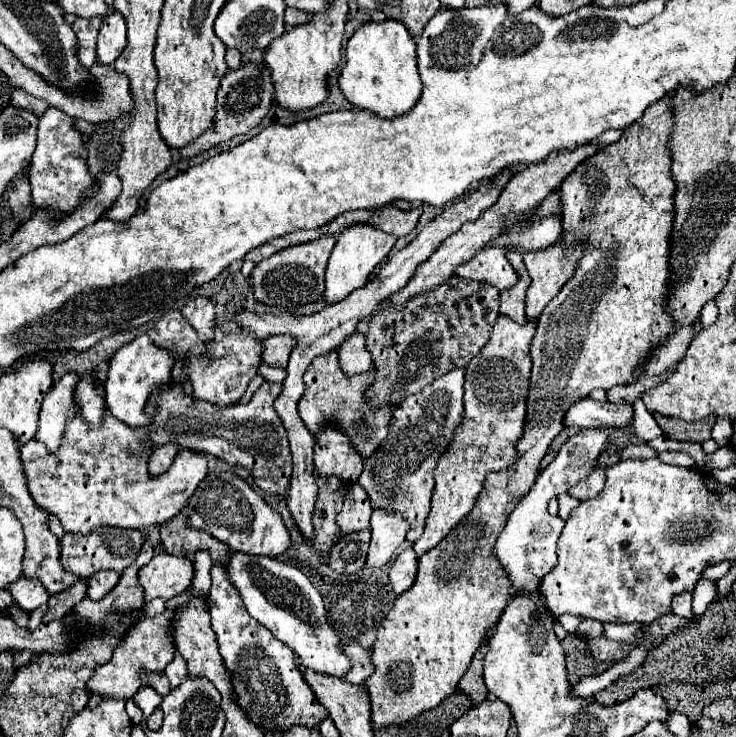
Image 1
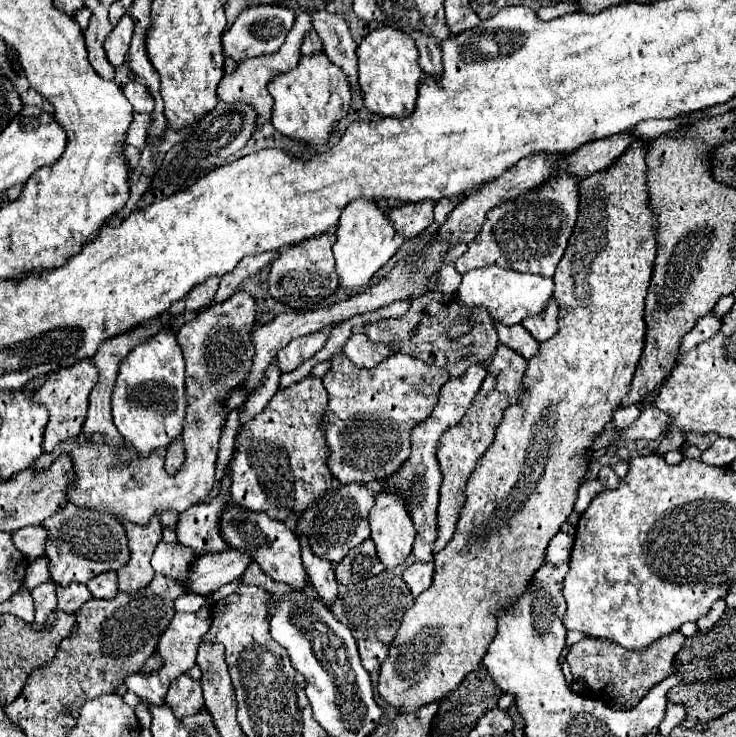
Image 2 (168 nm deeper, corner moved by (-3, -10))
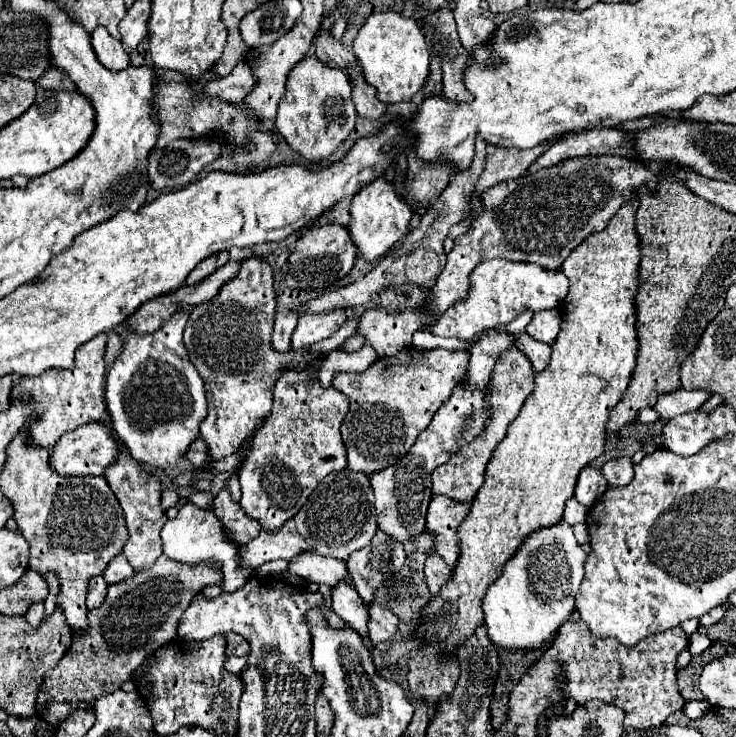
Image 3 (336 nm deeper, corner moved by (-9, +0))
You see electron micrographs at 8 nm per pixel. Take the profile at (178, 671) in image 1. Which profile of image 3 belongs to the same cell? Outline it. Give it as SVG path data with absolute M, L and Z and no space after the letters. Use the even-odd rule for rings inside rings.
M230 656L230 658L226 660L226 663L224 663L224 668L232 674L239 674L242 668L247 663L247 659L248 659L247 656L244 657Z

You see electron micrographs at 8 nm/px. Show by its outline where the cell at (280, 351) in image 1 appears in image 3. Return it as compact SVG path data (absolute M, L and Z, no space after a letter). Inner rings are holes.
M330 309L330 313L306 313L298 319L298 327L292 335L292 349L310 347L322 339L334 335L346 321L346 309Z

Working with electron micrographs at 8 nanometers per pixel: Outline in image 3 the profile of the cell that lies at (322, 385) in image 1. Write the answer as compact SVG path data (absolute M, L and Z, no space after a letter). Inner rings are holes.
M406 347L394 357L380 357L362 375L354 375L354 373L336 375L332 381L332 387L342 391L350 399L350 411L342 423L342 441L348 451L348 467L352 471L362 471L368 475L388 465L394 465L394 461L404 457L410 445L414 445L418 433L430 425L434 413L450 397L454 385L458 385L464 379L466 369L468 369L468 351L464 349L422 351L416 347Z

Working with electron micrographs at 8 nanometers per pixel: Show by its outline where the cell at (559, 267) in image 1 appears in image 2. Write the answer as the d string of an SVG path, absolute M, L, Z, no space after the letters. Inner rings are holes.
M552 297L552 303L548 303L548 307L540 315L534 315L532 319L524 319L522 325L530 331L530 335L536 341L546 341L558 331L558 313L560 307L556 307L556 299Z

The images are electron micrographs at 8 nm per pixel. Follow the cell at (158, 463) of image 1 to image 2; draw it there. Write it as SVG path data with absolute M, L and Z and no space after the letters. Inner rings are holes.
M176 441L176 443L170 443L170 447L166 449L166 473L172 475L180 469L180 465L184 463L184 449L182 449L182 443Z

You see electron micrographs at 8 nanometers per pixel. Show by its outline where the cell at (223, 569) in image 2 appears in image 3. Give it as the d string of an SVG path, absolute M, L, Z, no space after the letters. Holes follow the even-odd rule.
M342 469L330 473L322 479L318 489L308 497L306 505L290 519L280 531L260 531L260 535L246 545L246 551L240 555L252 569L274 559L294 559L298 553L318 553L348 561L348 557L366 547L374 533L378 531L374 493L366 473L356 473L352 469Z

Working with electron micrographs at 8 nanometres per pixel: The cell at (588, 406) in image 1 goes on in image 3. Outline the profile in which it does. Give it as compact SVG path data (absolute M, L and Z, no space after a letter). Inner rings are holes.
M678 389L674 393L666 393L664 397L658 399L658 403L654 405L654 409L660 413L662 419L672 419L676 415L688 413L698 409L704 401L708 401L712 395L706 393L704 389L700 391L688 391L688 389Z

